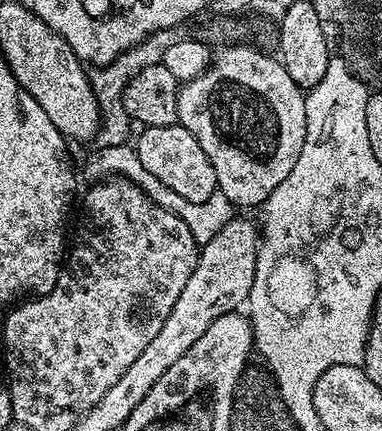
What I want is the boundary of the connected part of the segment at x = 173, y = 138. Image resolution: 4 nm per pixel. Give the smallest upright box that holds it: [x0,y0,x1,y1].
[136,123,218,202]

